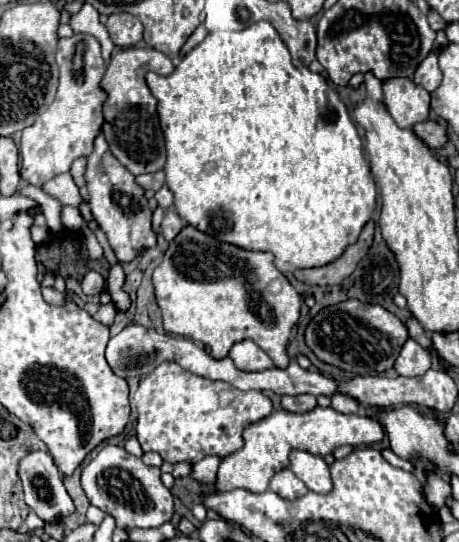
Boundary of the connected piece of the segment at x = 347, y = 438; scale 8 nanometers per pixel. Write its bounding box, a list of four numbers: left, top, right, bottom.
[217,405,385,493]

